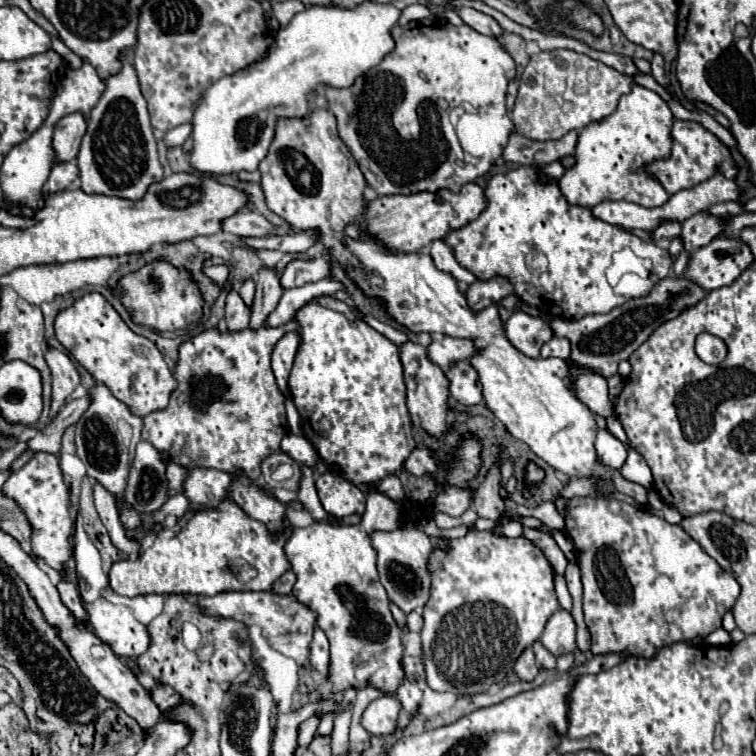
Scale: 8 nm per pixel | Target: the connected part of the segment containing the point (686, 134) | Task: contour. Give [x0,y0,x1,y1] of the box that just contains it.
[647,120,739,194]

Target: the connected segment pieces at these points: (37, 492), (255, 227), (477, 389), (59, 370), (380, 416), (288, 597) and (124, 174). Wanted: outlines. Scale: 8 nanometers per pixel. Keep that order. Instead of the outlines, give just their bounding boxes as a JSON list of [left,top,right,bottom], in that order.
[[5,452,71,572],[225,210,275,238],[445,360,481,406],[45,348,79,420],[289,296,415,492],[197,592,317,666],[77,60,163,200]]

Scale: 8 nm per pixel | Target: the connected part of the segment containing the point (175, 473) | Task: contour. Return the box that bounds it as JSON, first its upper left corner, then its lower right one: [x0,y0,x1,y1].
[167,462,185,496]

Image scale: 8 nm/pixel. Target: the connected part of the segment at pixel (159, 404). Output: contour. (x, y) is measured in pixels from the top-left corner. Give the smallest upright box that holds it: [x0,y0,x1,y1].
[55,294,177,418]

